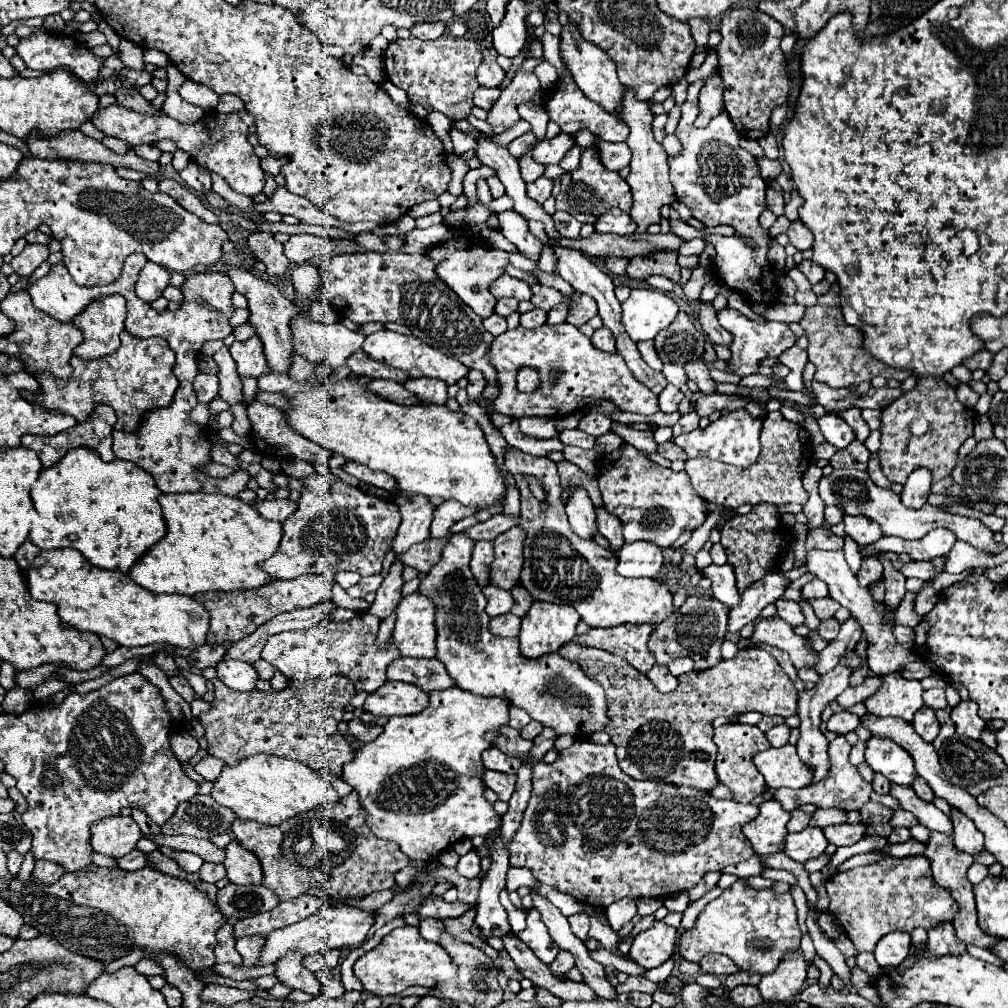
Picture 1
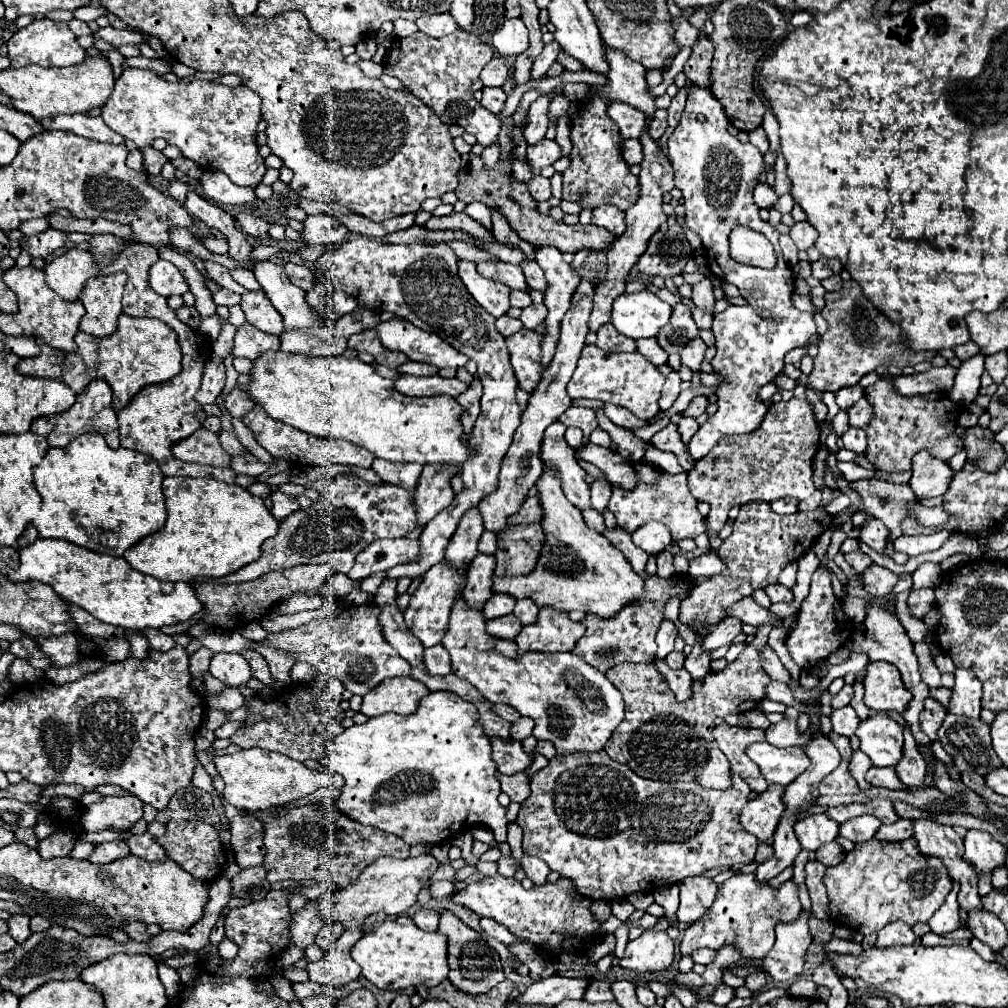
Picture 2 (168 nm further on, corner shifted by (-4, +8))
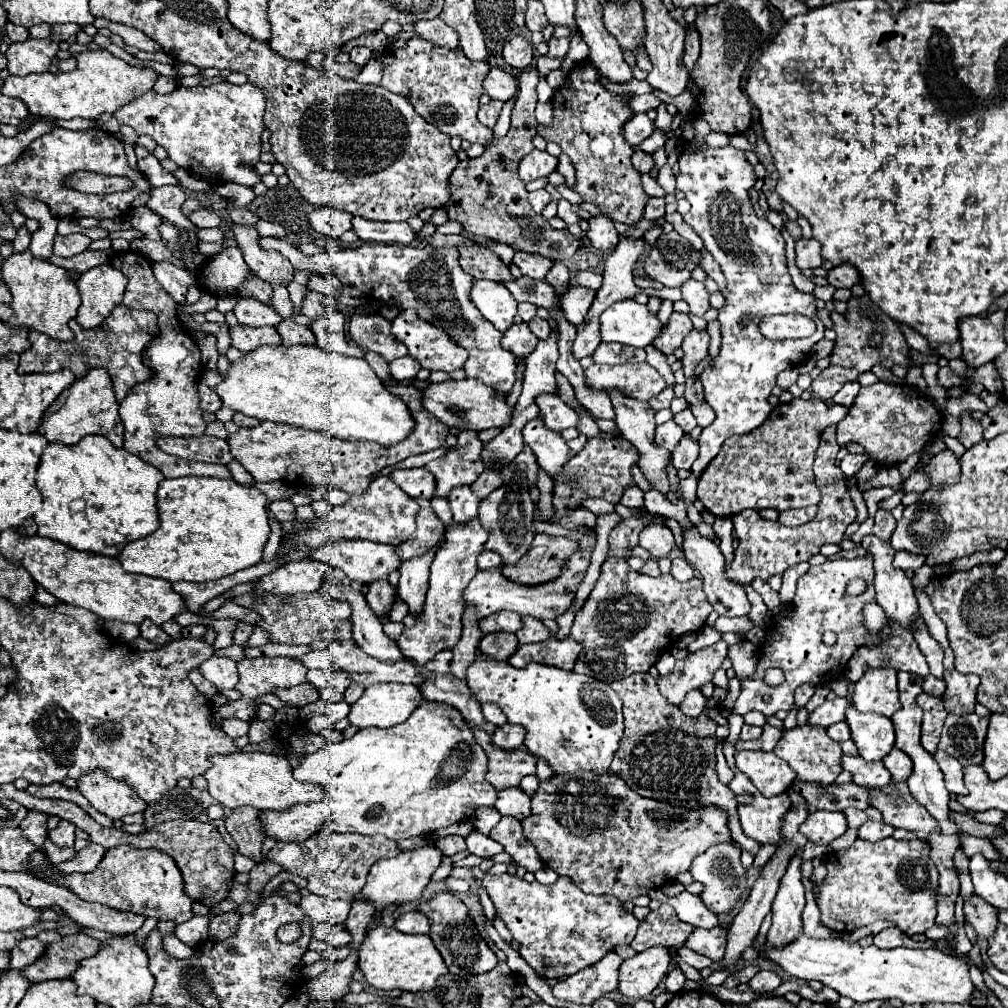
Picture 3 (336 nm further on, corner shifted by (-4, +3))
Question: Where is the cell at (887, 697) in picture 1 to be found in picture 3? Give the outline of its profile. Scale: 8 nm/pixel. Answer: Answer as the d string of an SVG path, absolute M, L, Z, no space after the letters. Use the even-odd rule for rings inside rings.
M889 668L867 670L859 682L855 682L853 704L861 712L881 712L891 718L899 708L897 672Z

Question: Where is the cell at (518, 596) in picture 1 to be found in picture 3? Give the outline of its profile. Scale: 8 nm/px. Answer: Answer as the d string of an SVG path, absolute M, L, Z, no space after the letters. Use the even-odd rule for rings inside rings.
M523 618L523 628L517 632L519 644L533 644L533 642L545 642L551 638L551 632L547 626L541 624L537 618Z

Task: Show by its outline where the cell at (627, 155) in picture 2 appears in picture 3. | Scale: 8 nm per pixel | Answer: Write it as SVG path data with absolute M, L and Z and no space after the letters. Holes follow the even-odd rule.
M637 150L637 152L633 154L633 166L635 166L641 174L647 174L647 172L651 172L651 170L655 168L655 162L653 162L653 158L651 158L649 154Z

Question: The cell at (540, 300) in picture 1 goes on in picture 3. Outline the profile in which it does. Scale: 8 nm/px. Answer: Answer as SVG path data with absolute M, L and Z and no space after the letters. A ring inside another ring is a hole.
M515 254L513 264L517 264L525 276L531 276L535 280L545 280L545 274L553 266L549 258L541 258L537 254Z

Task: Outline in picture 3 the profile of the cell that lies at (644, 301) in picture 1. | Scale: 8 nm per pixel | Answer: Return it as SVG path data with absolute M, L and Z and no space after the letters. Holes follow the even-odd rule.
M621 300L601 314L601 342L619 342L633 348L649 346L661 332L661 324L647 306Z

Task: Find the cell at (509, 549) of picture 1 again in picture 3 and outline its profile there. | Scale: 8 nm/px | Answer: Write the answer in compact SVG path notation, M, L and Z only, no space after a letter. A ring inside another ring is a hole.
M537 534L531 550L515 564L503 566L503 576L523 586L539 586L561 574L561 564L577 550L577 540Z

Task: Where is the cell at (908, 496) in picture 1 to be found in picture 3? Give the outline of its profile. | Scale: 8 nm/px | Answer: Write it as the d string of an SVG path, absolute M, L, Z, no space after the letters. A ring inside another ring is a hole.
M943 450L921 470L931 476L933 484L953 484L959 478L959 458L951 450Z

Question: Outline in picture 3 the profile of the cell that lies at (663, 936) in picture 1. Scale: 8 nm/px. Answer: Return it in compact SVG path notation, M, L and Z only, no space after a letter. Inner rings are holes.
M663 946L649 948L637 956L625 960L619 968L619 1006L649 998L659 982L667 976L671 964L671 954Z

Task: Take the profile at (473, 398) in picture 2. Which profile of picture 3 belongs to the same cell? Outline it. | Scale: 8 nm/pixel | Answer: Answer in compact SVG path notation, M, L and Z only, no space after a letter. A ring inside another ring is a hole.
M459 432L457 444L445 456L431 460L425 468L437 478L437 494L445 498L457 486L473 484L485 470L477 432Z

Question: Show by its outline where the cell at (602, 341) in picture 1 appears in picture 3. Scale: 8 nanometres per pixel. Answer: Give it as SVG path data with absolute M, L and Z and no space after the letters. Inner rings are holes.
M599 344L593 354L593 360L599 364L623 364L623 362L645 362L645 350L629 348L621 344Z

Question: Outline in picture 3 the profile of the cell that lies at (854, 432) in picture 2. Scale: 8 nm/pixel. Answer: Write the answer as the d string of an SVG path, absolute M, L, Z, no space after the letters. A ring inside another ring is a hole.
M847 454L843 460L841 460L841 470L845 472L845 476L849 476L849 478L853 478L853 476L857 476L857 472L859 472L859 468L865 464L865 456L859 456L859 454Z

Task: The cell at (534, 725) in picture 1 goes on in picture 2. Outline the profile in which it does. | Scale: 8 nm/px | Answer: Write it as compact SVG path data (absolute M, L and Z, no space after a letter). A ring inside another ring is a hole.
M521 717L519 721L515 721L511 725L511 737L515 741L523 741L525 737L529 737L533 733L533 719L531 717Z

